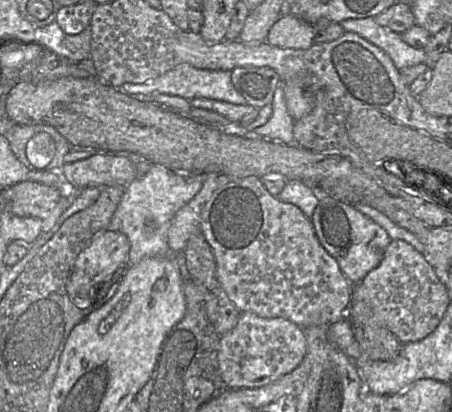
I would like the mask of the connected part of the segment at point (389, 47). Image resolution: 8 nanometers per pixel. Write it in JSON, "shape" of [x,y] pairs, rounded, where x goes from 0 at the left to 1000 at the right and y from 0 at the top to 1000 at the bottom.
{"shape":[[[825,41],[774,44],[750,58],[761,75],[788,80],[845,119],[881,170],[945,148],[936,119],[909,114],[892,100],[887,83],[841,63]]]}

